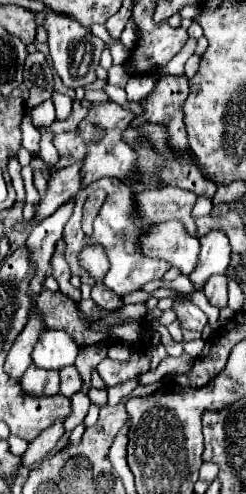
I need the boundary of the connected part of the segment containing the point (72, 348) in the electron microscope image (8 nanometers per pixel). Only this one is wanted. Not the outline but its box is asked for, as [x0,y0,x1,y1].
[33,331,79,369]

